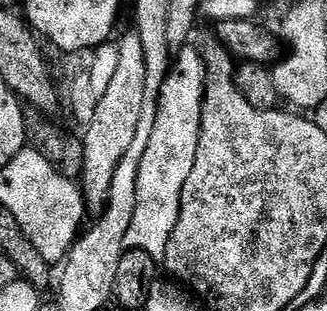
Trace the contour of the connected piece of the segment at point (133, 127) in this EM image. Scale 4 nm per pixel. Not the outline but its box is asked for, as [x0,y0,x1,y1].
[82,34,146,214]

